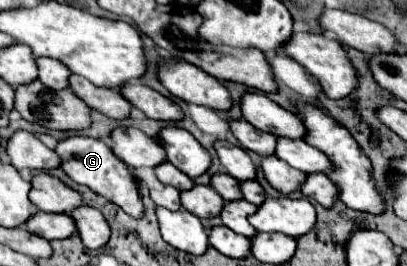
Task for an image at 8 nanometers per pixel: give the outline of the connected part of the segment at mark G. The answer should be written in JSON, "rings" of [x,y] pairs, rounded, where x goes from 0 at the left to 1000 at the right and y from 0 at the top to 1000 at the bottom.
{"rings":[[[170,515],[145,530],[140,545],[140,583],[150,590],[155,620],[150,635],[194,695],[214,695],[224,718],[233,718],[238,733],[258,741],[263,756],[292,771],[312,808],[322,816],[346,816],[351,801],[351,763],[346,763],[346,733],[337,711],[337,665],[322,643],[317,620],[307,620],[302,605],[292,605],[292,590],[278,575],[278,560],[248,530],[248,523],[224,523],[224,515]]]}

